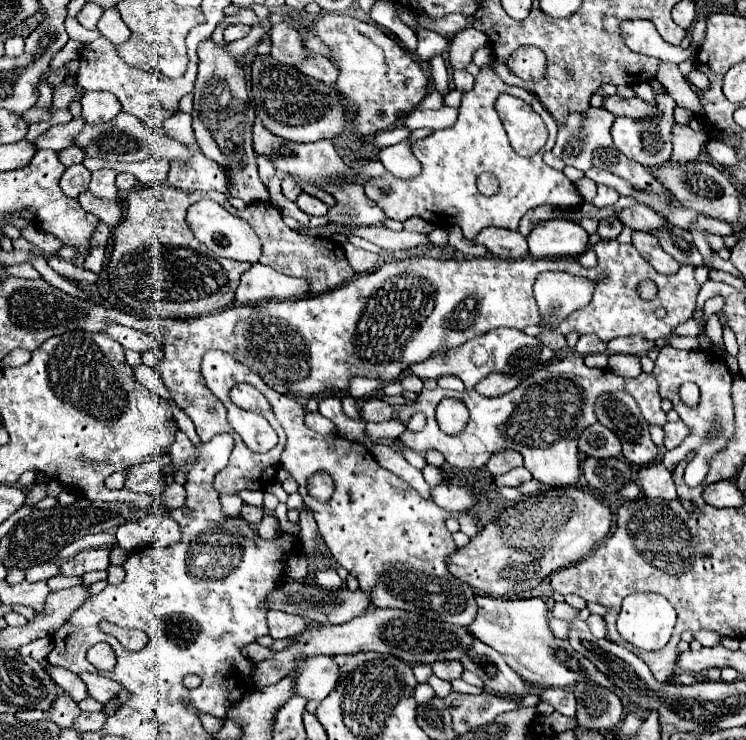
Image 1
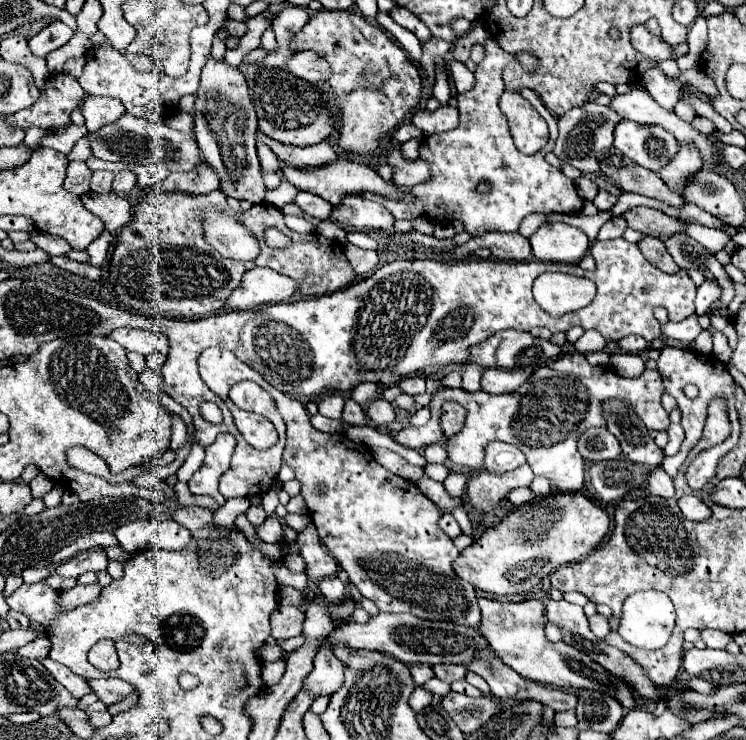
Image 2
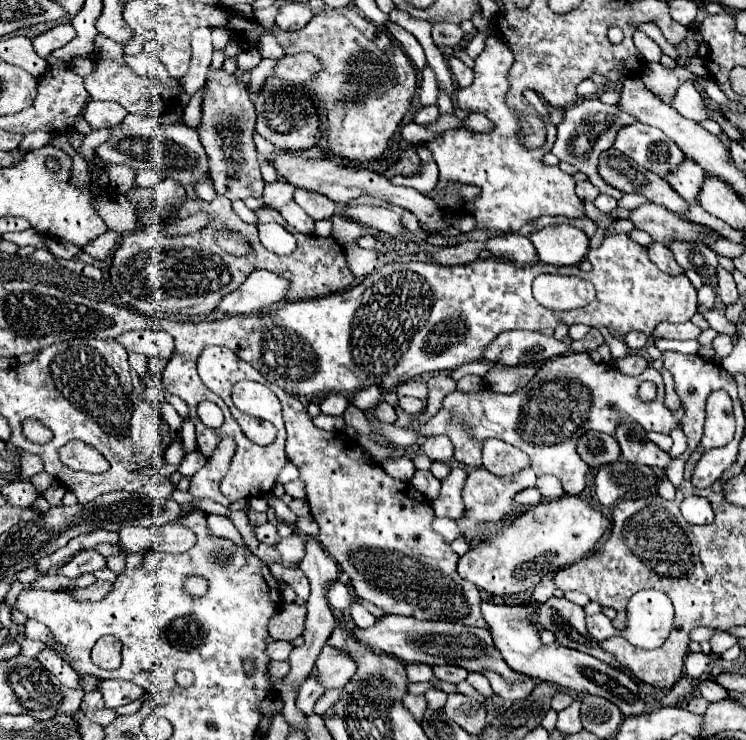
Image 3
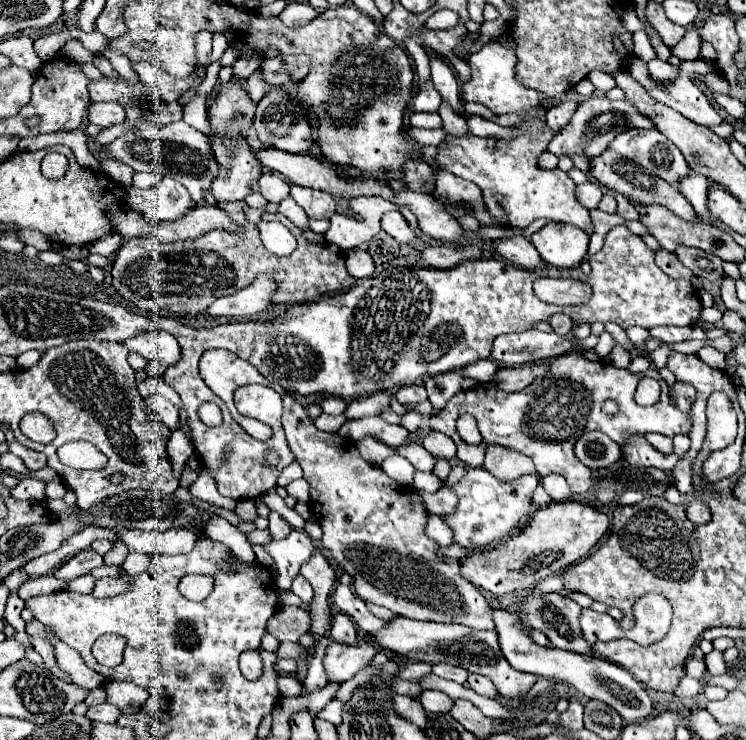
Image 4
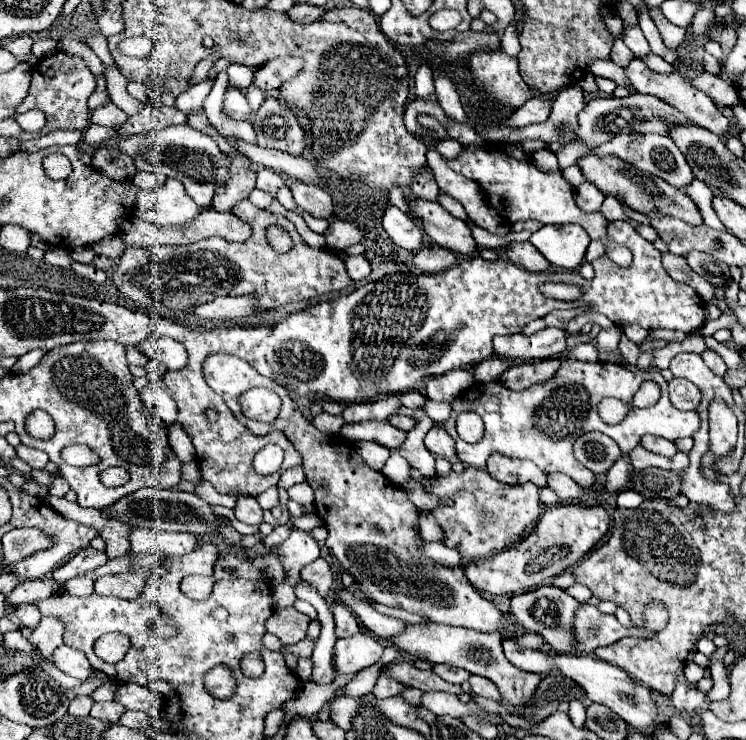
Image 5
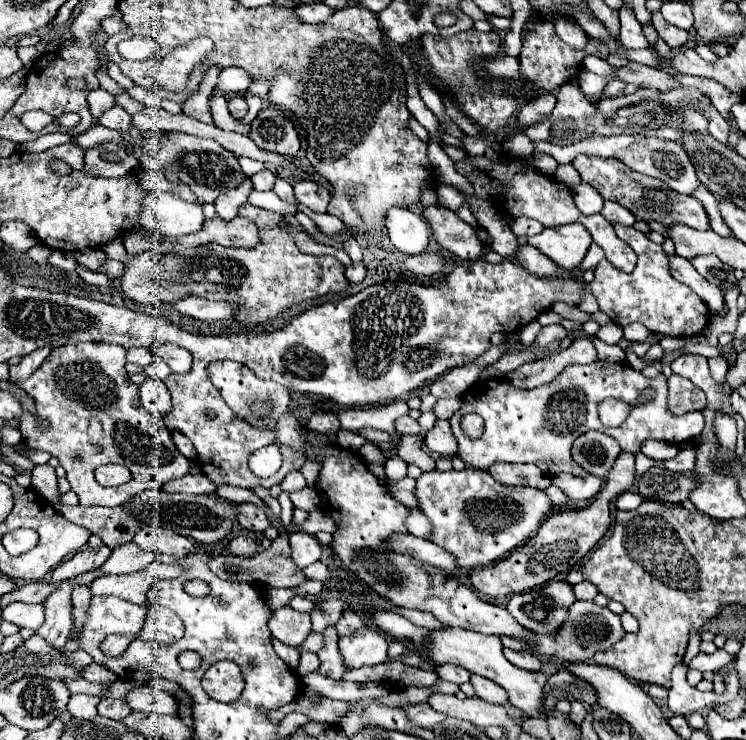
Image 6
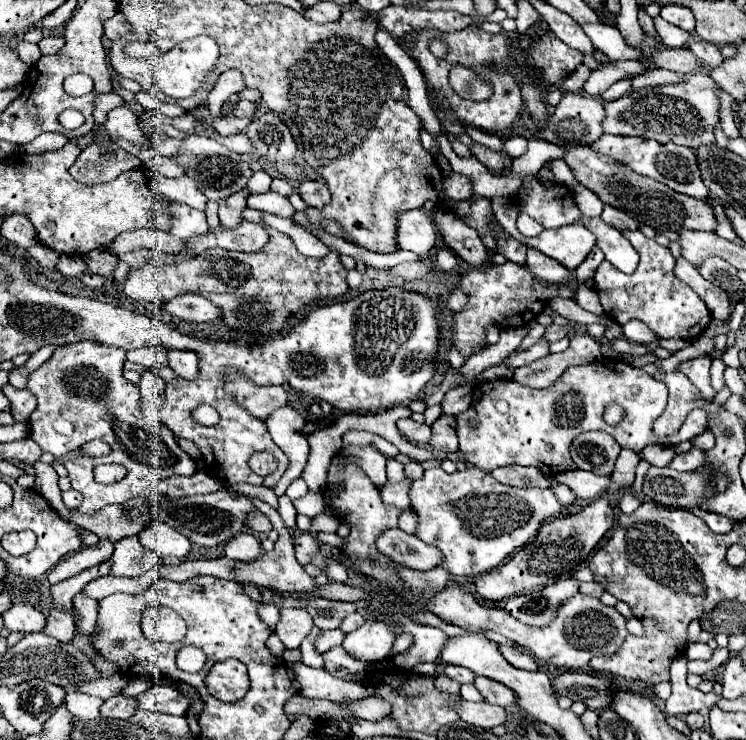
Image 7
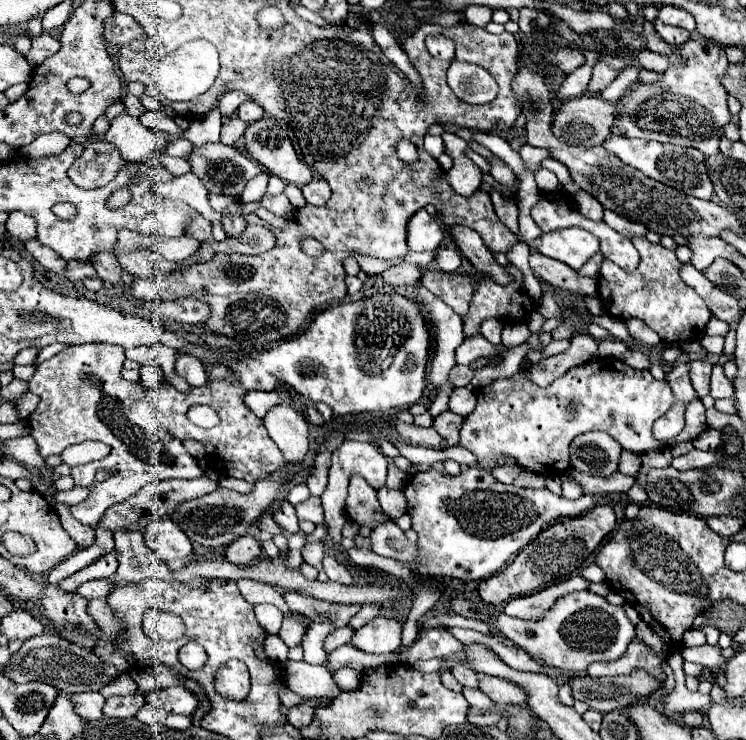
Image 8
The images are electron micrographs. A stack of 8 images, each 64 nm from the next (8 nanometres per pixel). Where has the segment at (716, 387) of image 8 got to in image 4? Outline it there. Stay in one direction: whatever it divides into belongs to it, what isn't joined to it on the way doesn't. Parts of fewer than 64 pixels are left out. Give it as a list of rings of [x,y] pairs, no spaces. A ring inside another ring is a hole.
[[[704,346],[704,348],[700,348],[698,358],[702,358],[702,360],[704,360],[708,366],[712,366],[712,368],[720,368],[720,370],[724,370],[724,358],[726,358],[726,354],[714,350],[712,346]]]

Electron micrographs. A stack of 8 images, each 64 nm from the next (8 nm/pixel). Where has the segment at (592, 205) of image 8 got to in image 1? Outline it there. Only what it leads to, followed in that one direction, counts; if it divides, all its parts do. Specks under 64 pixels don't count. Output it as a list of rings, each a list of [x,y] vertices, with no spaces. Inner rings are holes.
[[[582,176],[582,178],[576,182],[576,188],[578,188],[582,200],[586,200],[586,202],[590,202],[590,200],[596,196],[596,182],[592,182],[592,180],[586,178],[586,176]]]

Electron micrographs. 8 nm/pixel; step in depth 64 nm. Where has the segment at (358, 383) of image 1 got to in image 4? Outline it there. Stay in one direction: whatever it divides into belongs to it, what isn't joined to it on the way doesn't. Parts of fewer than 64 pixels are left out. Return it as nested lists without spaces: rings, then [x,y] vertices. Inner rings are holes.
[[[378,391],[370,396],[360,396],[352,400],[346,408],[348,418],[364,418],[364,416],[378,416],[384,408],[390,406],[392,395],[389,391]]]

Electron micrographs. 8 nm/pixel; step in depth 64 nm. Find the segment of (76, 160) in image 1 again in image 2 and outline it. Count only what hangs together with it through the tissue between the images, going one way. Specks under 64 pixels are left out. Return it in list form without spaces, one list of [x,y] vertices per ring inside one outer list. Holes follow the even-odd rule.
[[[84,136],[84,138],[80,138],[78,142],[76,142],[76,146],[72,148],[72,152],[68,152],[66,154],[66,158],[68,158],[68,162],[74,162],[74,160],[88,160],[92,154],[90,154],[90,148],[88,148],[88,144],[90,144],[90,140]]]

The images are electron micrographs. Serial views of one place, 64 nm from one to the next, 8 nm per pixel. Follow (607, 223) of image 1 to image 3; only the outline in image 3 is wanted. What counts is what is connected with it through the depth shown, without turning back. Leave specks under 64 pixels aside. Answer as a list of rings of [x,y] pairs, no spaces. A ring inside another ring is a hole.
[[[616,220],[610,228],[606,228],[606,232],[604,232],[604,236],[612,236],[612,234],[616,234],[616,232],[632,232],[634,230],[634,224],[630,222],[630,220]]]

